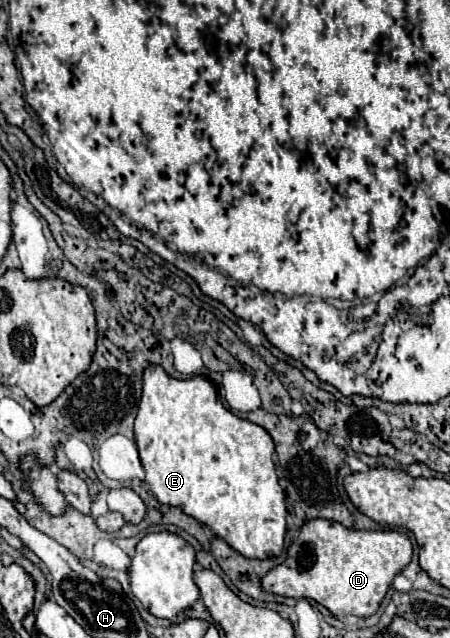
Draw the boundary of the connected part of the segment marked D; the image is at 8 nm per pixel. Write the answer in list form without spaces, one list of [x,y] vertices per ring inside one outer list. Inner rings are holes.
[[[307,520],[299,530],[299,536],[291,542],[287,558],[283,564],[275,566],[261,580],[263,590],[289,596],[289,598],[309,598],[323,604],[333,616],[371,616],[379,610],[391,582],[401,570],[411,562],[413,546],[403,532],[375,532],[375,530],[353,530],[331,520]]]

